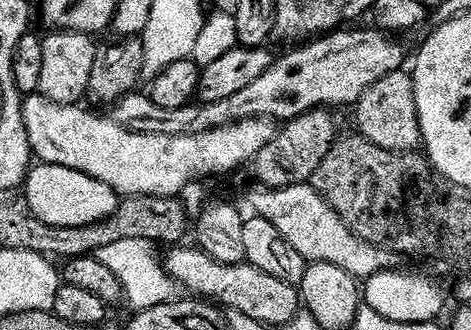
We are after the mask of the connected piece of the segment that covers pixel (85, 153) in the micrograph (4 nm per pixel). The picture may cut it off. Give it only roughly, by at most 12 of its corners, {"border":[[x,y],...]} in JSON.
{"border":[[22,101],[30,151],[127,196],[177,197],[272,142],[269,120],[200,134],[124,130]]}

